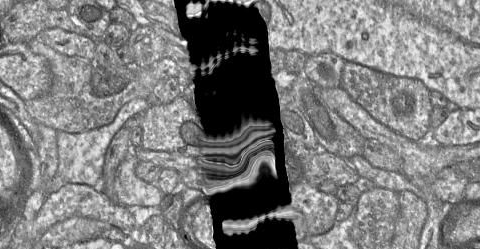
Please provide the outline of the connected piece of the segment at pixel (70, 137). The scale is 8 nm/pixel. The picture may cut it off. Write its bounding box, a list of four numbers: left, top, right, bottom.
[56,98,150,187]

